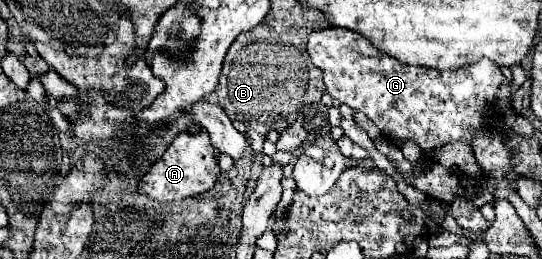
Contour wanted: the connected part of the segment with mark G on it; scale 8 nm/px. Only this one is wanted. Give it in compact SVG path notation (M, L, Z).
M335 27L311 33L307 53L313 65L323 71L327 93L333 99L349 105L353 111L365 113L381 131L389 131L395 139L415 141L427 157L441 145L459 139L471 141L473 129L487 127L483 109L491 109L491 101L505 81L491 59L481 59L453 71L405 65L387 55L379 55L375 47L369 47L367 39L359 39L353 31Z

